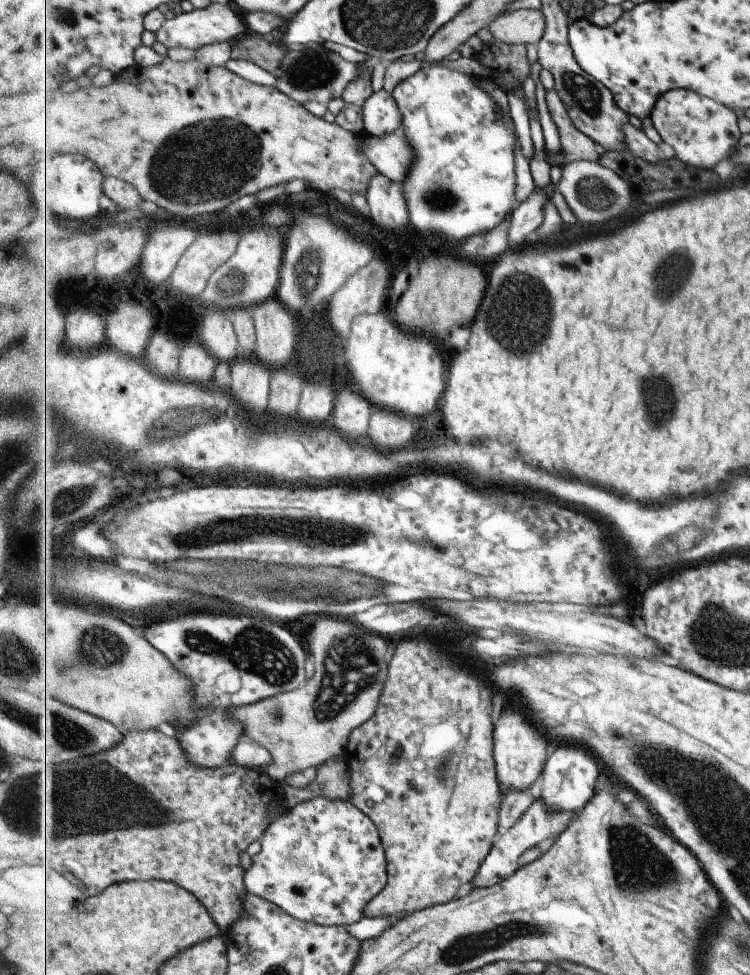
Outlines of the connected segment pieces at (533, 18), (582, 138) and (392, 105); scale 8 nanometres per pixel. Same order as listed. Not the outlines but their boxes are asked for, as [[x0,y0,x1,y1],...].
[[489,10,546,44],[546,88,603,163],[362,88,403,136]]

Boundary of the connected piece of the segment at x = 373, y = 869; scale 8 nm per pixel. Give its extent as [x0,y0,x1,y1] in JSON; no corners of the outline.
[244,796,388,927]

